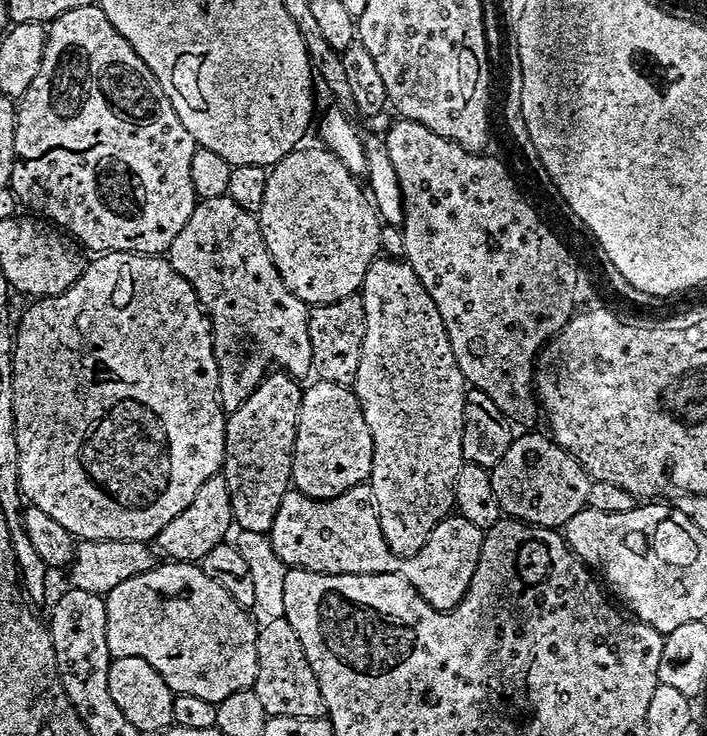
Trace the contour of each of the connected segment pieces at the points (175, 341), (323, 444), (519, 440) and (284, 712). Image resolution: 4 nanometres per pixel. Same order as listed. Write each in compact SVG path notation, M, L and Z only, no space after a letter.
M105 252L97 255L87 261L83 274L69 289L53 296L42 296L33 299L31 303L32 305L21 314L20 324L18 320L15 325L14 347L12 349L13 410L18 442L18 478L20 479L20 493L23 499L31 507L43 510L45 514L50 514L50 518L54 518L54 522L66 526L66 530L73 538L79 538L80 540L155 541L157 534L162 530L162 526L166 526L166 522L170 522L170 518L178 518L178 514L182 514L182 510L186 510L186 506L190 506L190 502L194 502L194 494L198 494L198 490L202 490L202 486L206 481L211 476L217 475L224 467L224 422L226 413L220 406L220 375L218 374L218 362L212 345L212 321L208 319L208 314L201 306L195 290L190 286L190 282L186 282L186 278L182 278L182 274L178 274L178 270L174 270L174 266L167 258L163 255L143 256L137 252Z
M318 379L311 383L302 391L298 410L291 487L315 500L329 500L371 477L370 426L366 426L362 406L349 385Z
M528 432L525 436L517 435L506 454L502 454L500 461L490 469L492 485L494 494L498 494L500 511L505 517L523 520L524 523L537 528L560 530L566 522L570 522L570 518L574 518L574 514L578 514L578 510L588 507L588 495L593 479L580 461L574 459L565 448L558 447L551 435L543 435L539 436L536 432Z
M280 614L265 620L268 621L256 629L258 674L254 685L262 710L266 710L268 716L282 718L324 716L322 690L318 690L318 678L314 678L314 670L310 670L310 662L306 662L306 650L302 650L302 642L298 642L294 626L290 626L290 622Z

